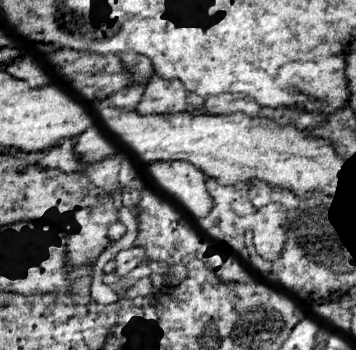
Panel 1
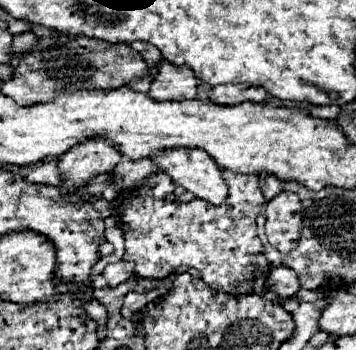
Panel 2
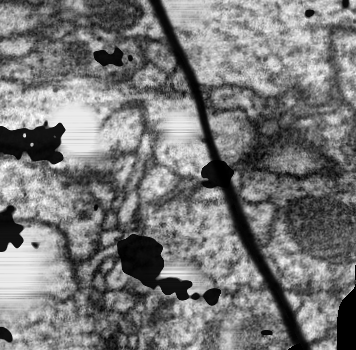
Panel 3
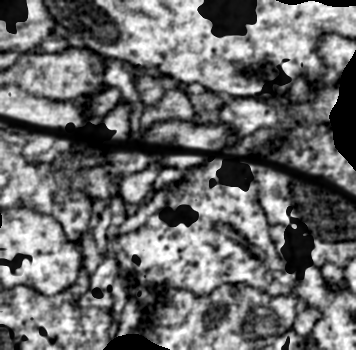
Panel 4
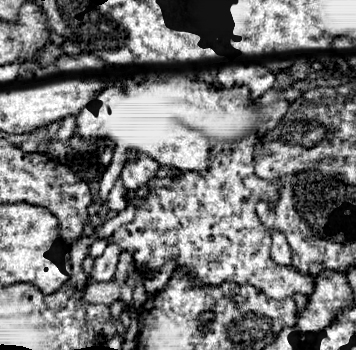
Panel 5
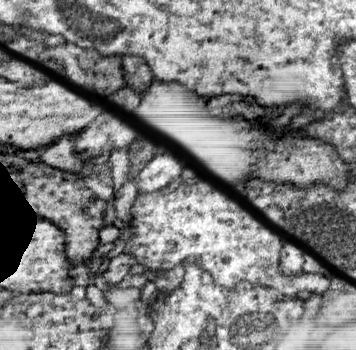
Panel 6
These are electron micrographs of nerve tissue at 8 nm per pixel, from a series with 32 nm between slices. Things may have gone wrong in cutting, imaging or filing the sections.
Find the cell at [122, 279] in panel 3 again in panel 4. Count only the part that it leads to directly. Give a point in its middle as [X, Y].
[104, 279]

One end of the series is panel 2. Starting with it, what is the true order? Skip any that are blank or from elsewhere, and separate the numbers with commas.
2, 1, 6, 3, 5, 4

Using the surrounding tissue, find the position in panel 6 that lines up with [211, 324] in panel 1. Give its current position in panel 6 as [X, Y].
[208, 326]

